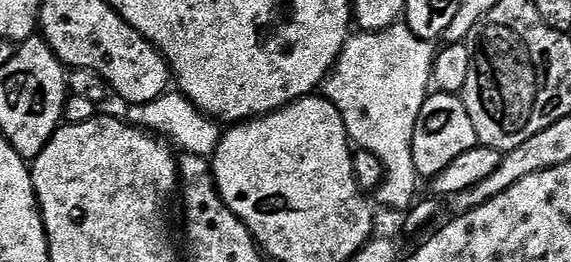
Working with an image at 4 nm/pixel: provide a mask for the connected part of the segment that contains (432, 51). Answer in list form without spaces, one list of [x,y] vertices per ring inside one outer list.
[[[400,21],[381,31],[360,31],[349,38],[338,61],[332,66],[332,72],[322,84],[323,98],[329,99],[338,109],[338,113],[342,113],[349,140],[359,150],[374,153],[374,157],[378,157],[384,163],[386,178],[374,192],[375,202],[380,202],[392,211],[400,211],[399,213],[407,212],[418,199],[418,176],[414,169],[412,148],[414,125],[418,125],[418,113],[422,113],[422,105],[427,101],[433,86],[432,62],[436,59],[436,53],[437,48],[429,40],[418,37]]]

